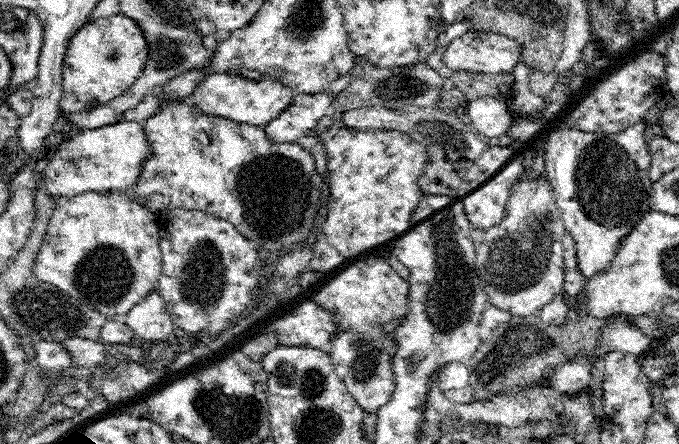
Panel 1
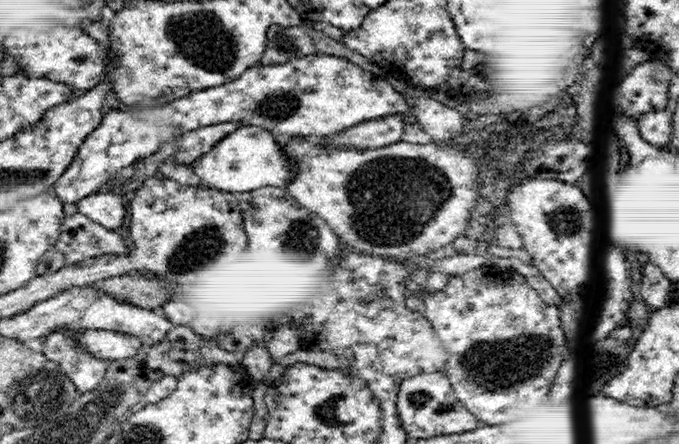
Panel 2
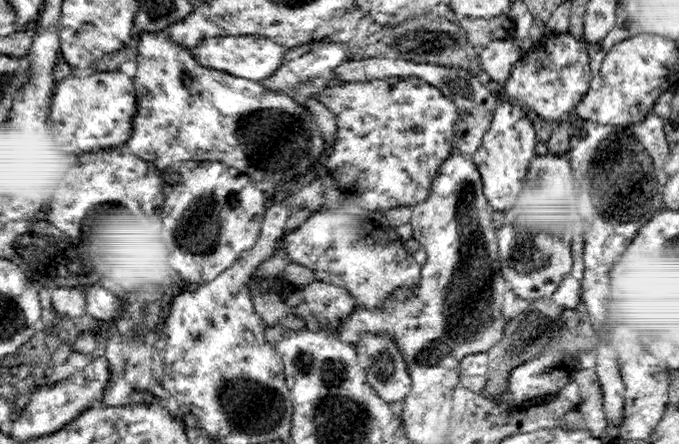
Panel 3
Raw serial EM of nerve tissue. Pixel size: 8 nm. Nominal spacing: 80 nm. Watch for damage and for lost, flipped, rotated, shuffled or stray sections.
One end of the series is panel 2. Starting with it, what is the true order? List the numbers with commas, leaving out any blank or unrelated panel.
2, 1, 3

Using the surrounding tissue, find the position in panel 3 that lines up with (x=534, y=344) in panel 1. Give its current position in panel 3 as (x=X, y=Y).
(x=549, y=329)

